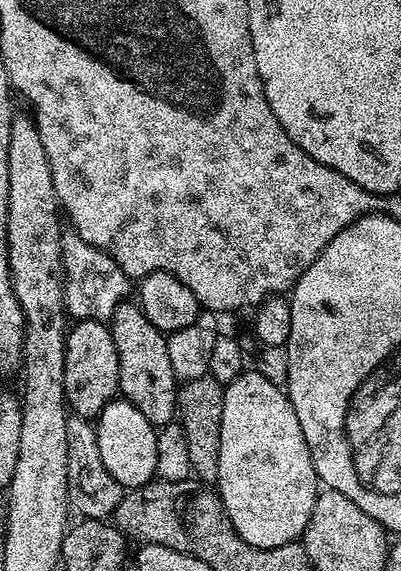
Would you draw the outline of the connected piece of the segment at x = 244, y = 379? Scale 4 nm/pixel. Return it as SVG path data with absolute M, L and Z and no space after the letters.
M255 368L245 369L233 382L224 386L222 436L215 485L230 516L230 524L234 524L238 536L242 536L246 544L254 544L254 548L278 548L278 544L297 541L310 520L310 512L314 512L318 479L310 460L306 436L302 436L302 424L298 424L298 416L294 413L294 404L290 404L281 387L260 375Z

